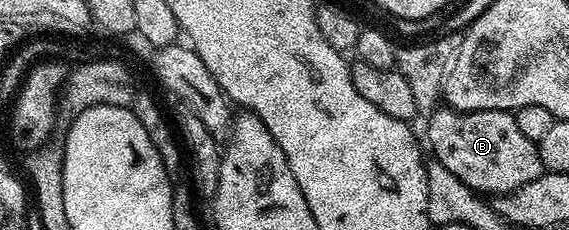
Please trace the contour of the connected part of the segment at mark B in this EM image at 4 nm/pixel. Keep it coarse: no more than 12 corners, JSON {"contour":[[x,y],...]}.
{"contour":[[430,111],[438,160],[478,194],[535,182],[537,144],[512,111]]}

